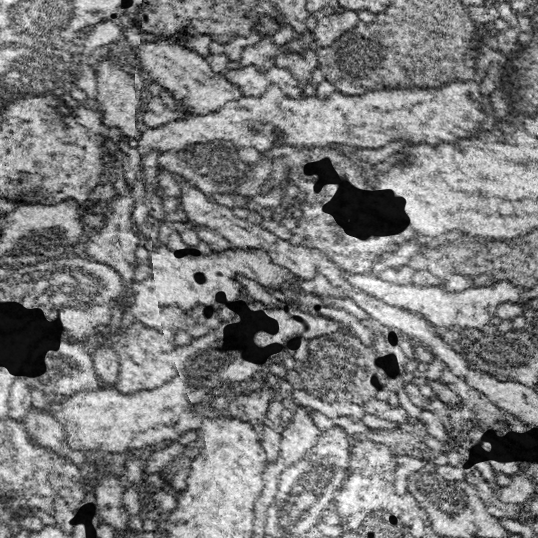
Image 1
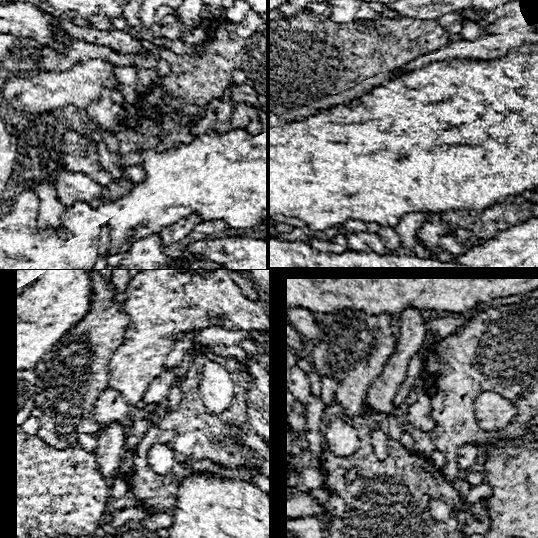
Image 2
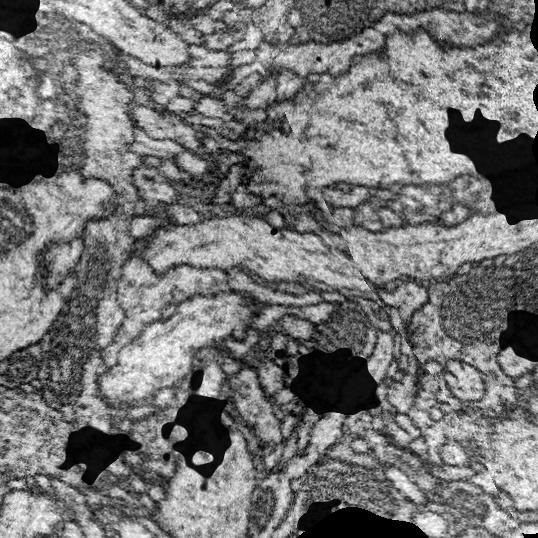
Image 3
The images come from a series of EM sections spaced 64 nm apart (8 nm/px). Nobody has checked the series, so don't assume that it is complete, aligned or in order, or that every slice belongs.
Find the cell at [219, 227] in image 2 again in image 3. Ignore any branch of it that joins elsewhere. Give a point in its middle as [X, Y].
[240, 200]

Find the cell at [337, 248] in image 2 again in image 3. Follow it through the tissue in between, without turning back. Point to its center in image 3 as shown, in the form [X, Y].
[344, 218]

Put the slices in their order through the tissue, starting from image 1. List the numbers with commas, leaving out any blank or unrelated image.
1, 3, 2

